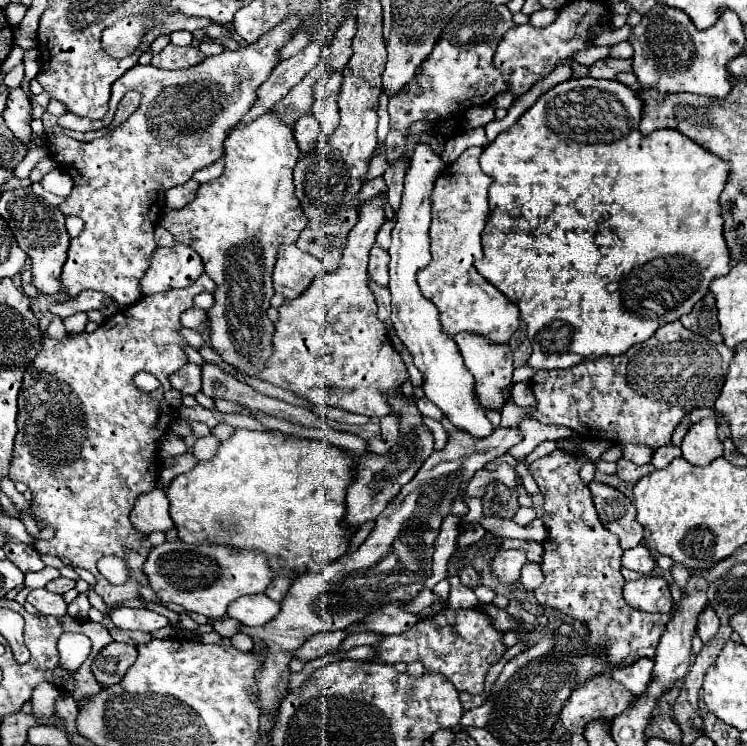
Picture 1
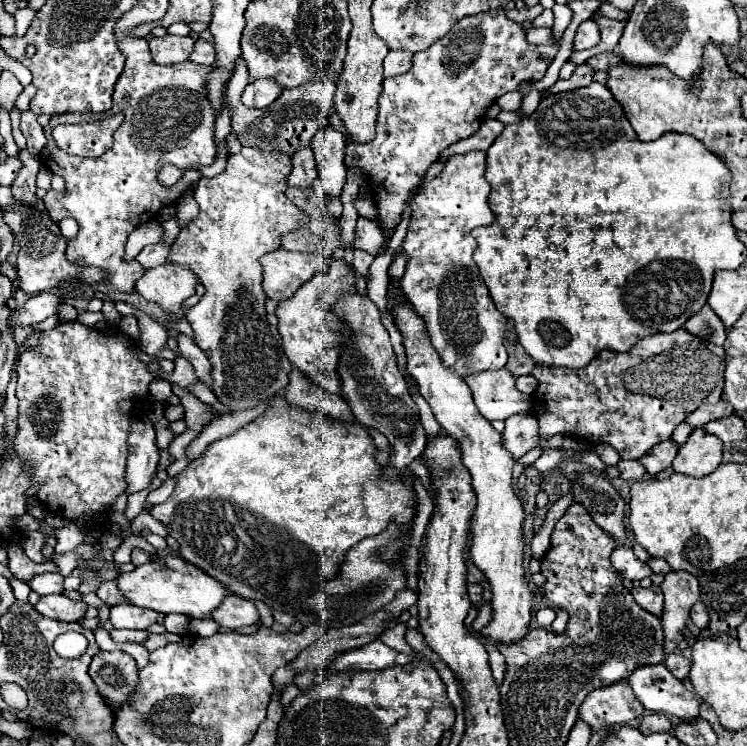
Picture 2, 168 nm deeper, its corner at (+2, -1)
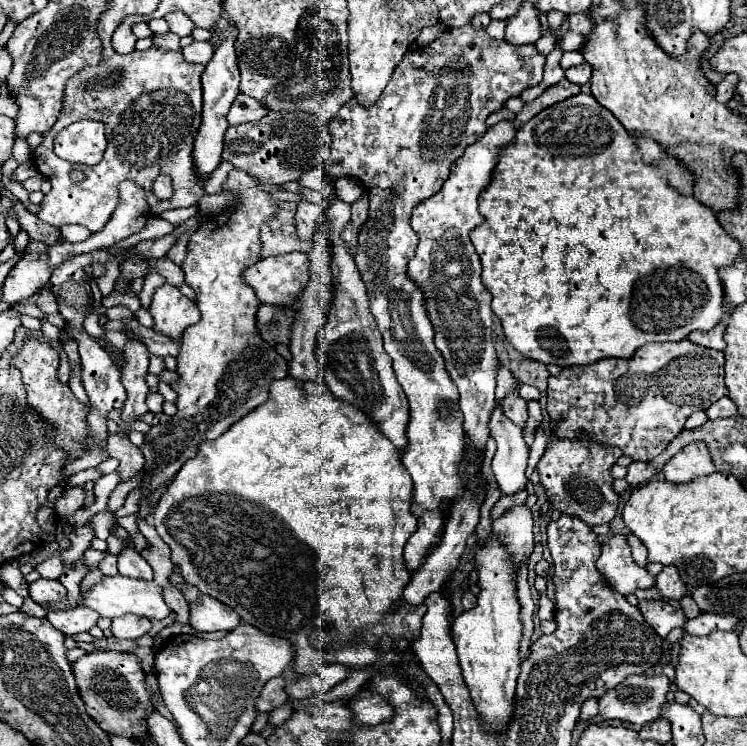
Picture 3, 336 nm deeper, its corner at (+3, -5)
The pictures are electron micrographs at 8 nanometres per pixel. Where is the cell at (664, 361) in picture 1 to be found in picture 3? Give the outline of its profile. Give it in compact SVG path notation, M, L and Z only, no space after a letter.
M684 340L666 344L646 344L638 348L630 360L606 358L590 366L564 368L558 376L550 376L548 380L546 410L560 438L576 438L580 432L588 432L594 442L618 446L632 460L650 462L684 430L684 422L692 412L706 410L706 406L726 396L726 392L728 390L724 384L724 354Z

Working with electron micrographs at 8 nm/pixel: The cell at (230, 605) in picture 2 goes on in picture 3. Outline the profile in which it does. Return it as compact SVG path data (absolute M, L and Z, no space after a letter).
M198 596L196 602L190 604L190 618L188 624L196 632L230 632L240 624L240 616L226 604L214 600L212 596Z

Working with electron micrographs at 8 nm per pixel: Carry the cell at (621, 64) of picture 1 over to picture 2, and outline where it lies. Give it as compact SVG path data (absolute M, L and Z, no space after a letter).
M581 64L575 68L575 72L571 74L569 80L557 80L551 88L549 88L549 94L553 92L563 92L563 90L575 90L575 88L581 88L581 86L587 86L593 82L593 74L597 70L589 64Z

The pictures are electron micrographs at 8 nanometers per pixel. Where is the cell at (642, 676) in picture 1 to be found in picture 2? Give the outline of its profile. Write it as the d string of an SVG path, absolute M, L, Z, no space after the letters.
M665 664L639 666L629 678L629 686L647 710L673 714L681 720L693 720L699 716L699 700L667 670Z

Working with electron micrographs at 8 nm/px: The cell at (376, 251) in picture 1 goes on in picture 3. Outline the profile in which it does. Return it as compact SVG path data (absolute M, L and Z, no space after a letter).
M362 194L354 204L352 204L352 224L360 228L368 218L368 194Z

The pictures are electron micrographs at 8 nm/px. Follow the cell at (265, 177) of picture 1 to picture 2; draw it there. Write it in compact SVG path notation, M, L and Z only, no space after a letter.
M243 146L241 152L231 154L227 160L227 170L215 178L201 178L195 186L193 198L199 204L199 216L181 228L177 234L169 262L183 264L191 268L201 284L205 286L205 296L187 310L187 320L195 332L197 346L207 354L213 364L213 392L229 412L245 410L257 406L265 398L273 398L289 382L291 364L281 350L281 336L277 328L271 328L265 312L265 290L263 290L263 266L259 258L281 246L281 238L289 232L301 230L309 218L285 196L287 174L291 174L291 156L275 150L255 150L253 146Z

